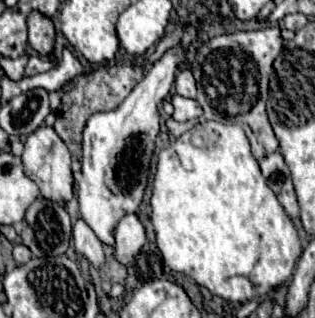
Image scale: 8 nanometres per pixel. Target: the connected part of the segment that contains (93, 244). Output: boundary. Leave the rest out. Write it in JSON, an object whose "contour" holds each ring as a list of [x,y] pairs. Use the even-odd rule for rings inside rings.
{"contour":[[[77,217],[73,223],[73,243],[75,243],[75,249],[81,255],[85,255],[85,259],[89,263],[93,263],[95,267],[103,265],[103,261],[105,261],[103,243],[97,239],[93,229],[81,217]]]}

